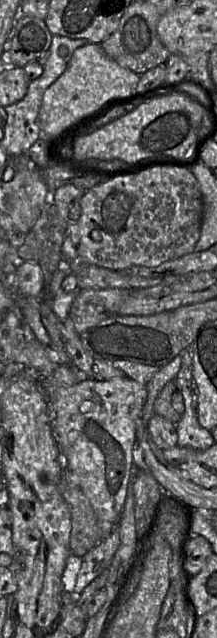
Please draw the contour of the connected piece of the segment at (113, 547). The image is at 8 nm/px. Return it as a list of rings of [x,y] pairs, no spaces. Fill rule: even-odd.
[[[119,523],[110,534],[97,546],[82,557],[82,564],[77,574],[74,587],[75,595],[80,595],[104,569],[109,567],[120,544]]]

